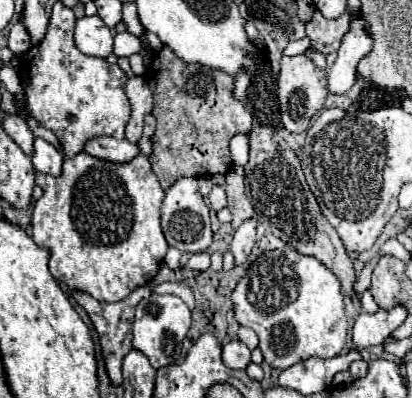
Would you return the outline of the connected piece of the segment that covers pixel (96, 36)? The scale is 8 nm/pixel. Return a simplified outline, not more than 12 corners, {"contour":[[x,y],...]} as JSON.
{"contour":[[82,17],[76,47],[90,57],[108,57],[114,35],[100,17]]}

